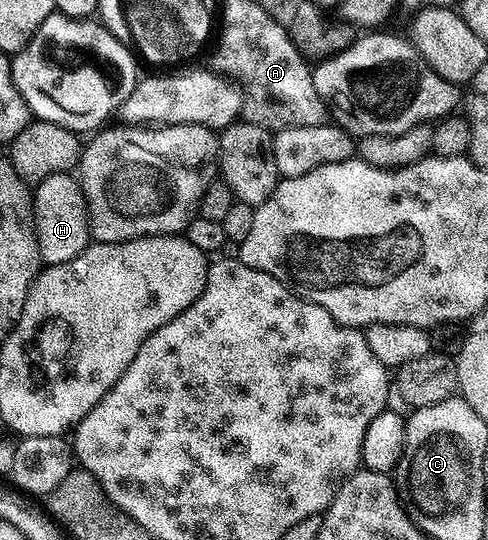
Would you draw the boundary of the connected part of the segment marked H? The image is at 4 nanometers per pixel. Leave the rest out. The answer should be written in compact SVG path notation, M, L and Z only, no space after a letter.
M70 172L54 173L33 189L35 202L35 234L39 244L39 260L44 266L65 263L92 244L91 220L87 214L87 200L78 176Z

